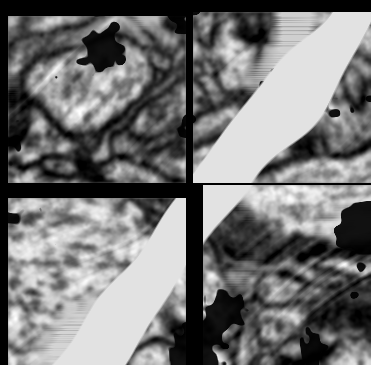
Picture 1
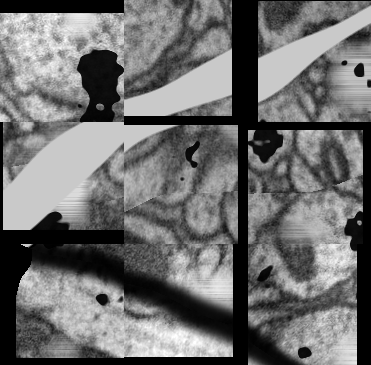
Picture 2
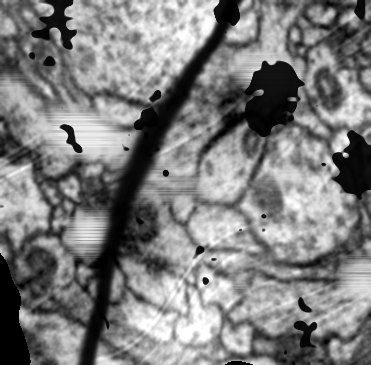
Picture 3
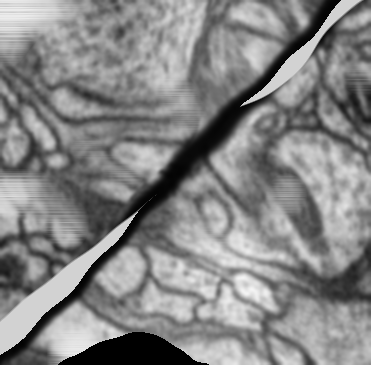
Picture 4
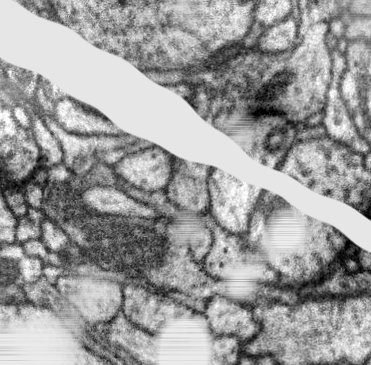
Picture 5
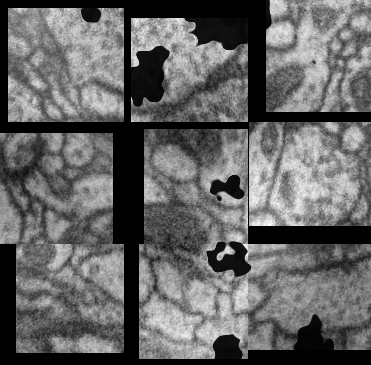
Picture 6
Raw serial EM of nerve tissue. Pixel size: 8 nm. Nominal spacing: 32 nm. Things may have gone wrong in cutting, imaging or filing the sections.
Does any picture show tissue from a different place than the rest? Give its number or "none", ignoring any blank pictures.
1

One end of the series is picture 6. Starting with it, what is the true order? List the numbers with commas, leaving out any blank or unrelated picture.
6, 3, 5, 4, 2

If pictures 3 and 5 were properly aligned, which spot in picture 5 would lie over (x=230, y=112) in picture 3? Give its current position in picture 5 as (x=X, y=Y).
(x=253, y=112)

